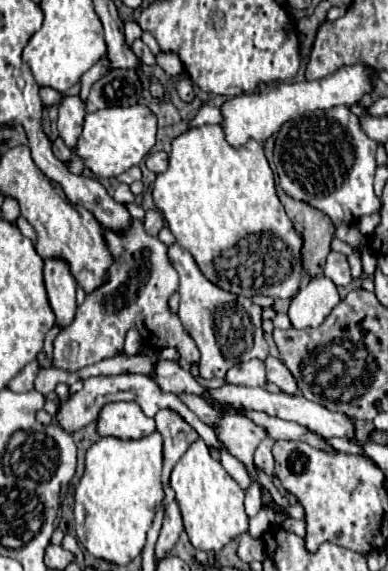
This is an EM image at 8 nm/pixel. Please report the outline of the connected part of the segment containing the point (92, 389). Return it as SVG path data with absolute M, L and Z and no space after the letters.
M121 374L121 376L95 376L95 378L87 378L87 380L83 382L83 388L81 388L77 394L73 394L67 402L63 402L63 404L59 406L59 412L55 414L55 420L57 420L57 424L59 424L65 432L73 434L73 432L85 428L89 422L93 422L93 420L97 418L97 412L101 410L101 406L107 404L107 402L139 402L139 408L141 408L143 414L149 416L149 418L153 418L153 416L155 416L159 410L163 410L163 408L177 412L187 424L191 424L191 426L195 428L195 432L205 440L205 444L207 444L209 448L215 448L215 450L219 452L219 460L221 460L223 468L227 470L227 474L229 474L243 490L247 490L247 488L251 486L253 478L251 478L247 466L245 466L241 460L237 460L233 454L227 452L225 444L217 438L217 432L215 432L211 426L203 424L177 396L173 396L173 394L163 394L163 392L157 388L157 384L153 384L153 380L151 380L149 376L143 376L143 374Z

